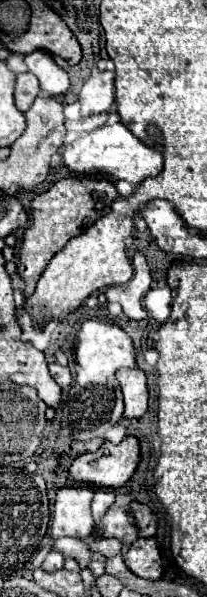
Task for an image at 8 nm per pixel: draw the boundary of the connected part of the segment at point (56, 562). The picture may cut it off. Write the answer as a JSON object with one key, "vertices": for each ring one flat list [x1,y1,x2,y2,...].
{"vertices":[[49,552,49,556,47,556,47,560,43,562,43,568,47,570,47,572,53,572,53,570,59,570,59,568,63,568,63,556,59,554,59,552]]}

